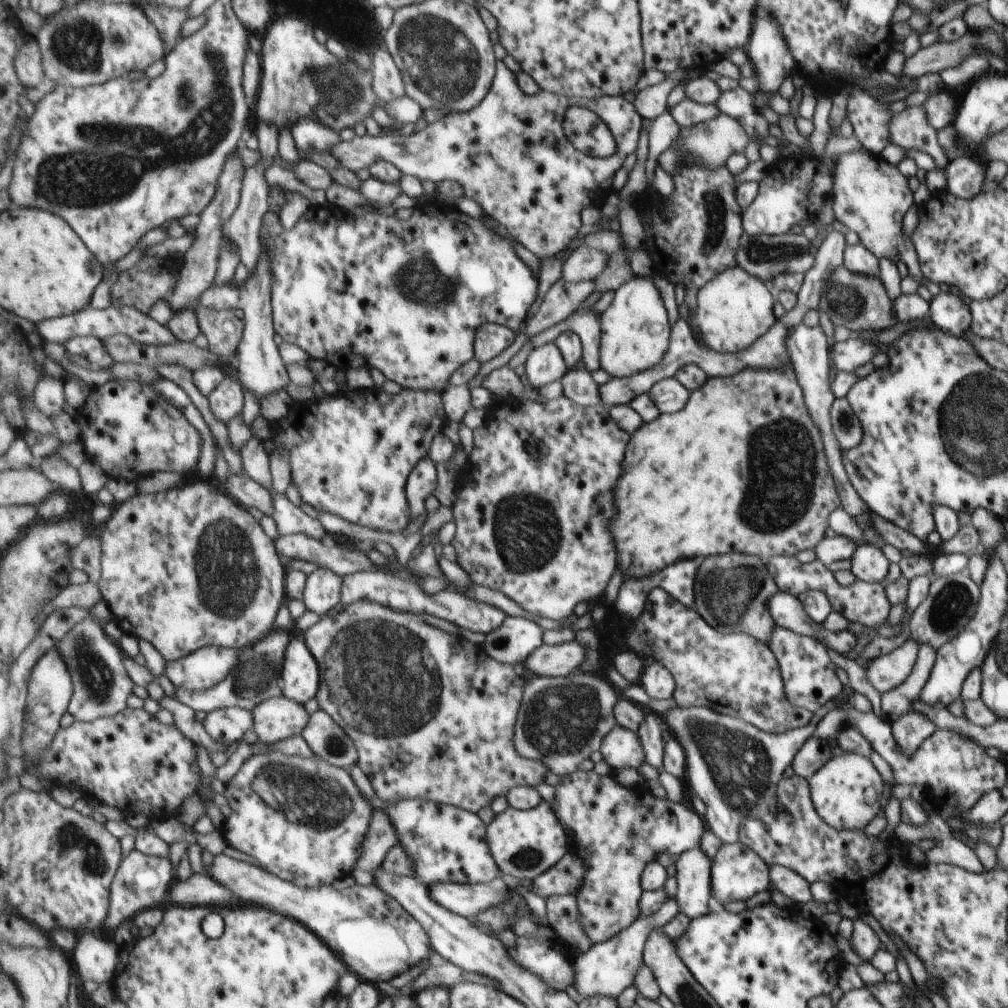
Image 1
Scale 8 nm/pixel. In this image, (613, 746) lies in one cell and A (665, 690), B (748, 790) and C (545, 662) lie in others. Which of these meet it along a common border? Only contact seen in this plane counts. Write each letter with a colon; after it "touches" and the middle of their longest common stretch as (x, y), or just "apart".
A: apart
B: apart
C: apart

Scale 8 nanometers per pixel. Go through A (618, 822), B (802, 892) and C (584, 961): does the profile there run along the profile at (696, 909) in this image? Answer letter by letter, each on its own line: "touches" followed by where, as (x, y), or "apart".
A: touches (687, 850)
B: apart
C: touches (676, 903)

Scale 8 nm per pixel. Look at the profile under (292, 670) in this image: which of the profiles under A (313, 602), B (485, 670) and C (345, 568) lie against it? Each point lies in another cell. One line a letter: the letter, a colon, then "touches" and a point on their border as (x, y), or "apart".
A: apart
B: touches (318, 663)
C: apart

